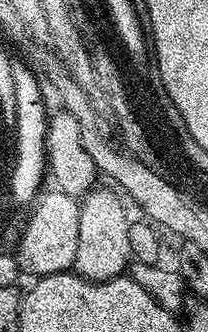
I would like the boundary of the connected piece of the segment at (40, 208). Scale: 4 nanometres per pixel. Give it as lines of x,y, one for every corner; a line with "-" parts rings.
58,191
44,192
34,202
30,210
31,218
19,237
19,253
17,252
18,268
25,274
35,273
36,278
48,277
54,273
68,272
74,266
77,259
77,223
79,222
79,201
74,197

